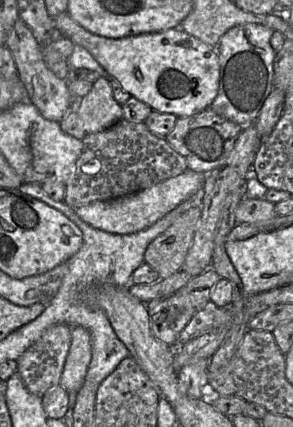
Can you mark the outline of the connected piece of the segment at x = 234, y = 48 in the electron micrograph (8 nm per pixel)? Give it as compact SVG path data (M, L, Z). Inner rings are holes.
M247 23L229 29L221 38L217 46L220 62L220 79L218 95L210 108L218 115L245 127L256 120L260 109L274 89L274 59L276 52L270 45L270 38L274 30L264 25Z

